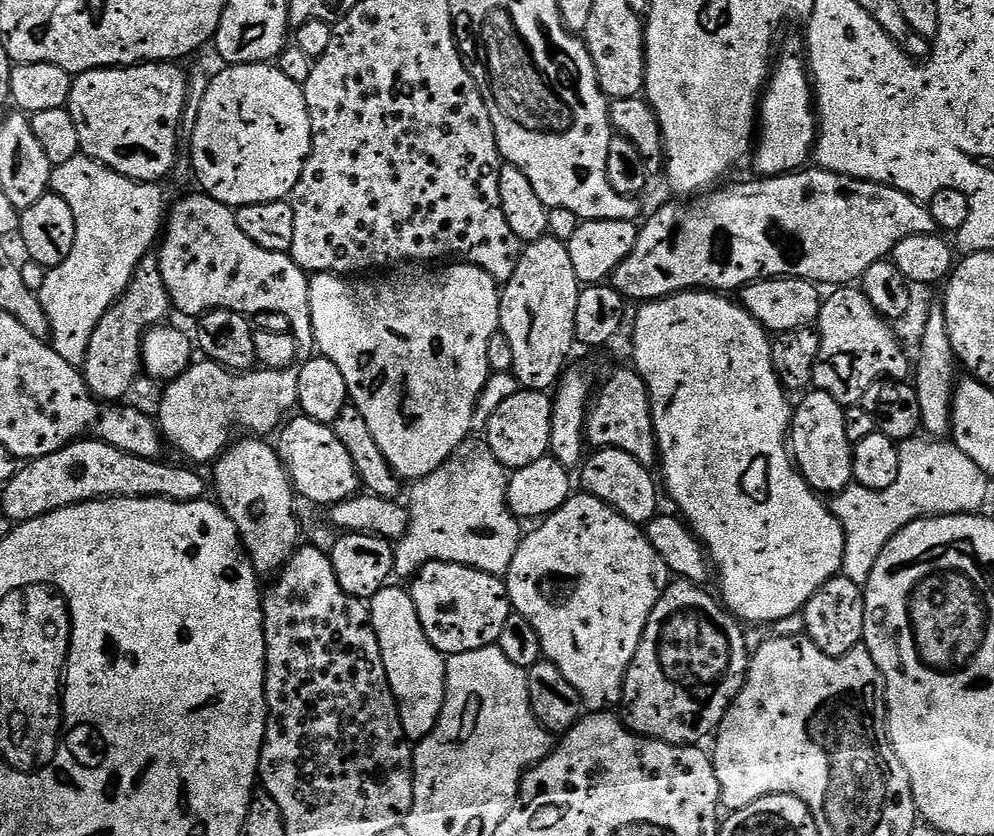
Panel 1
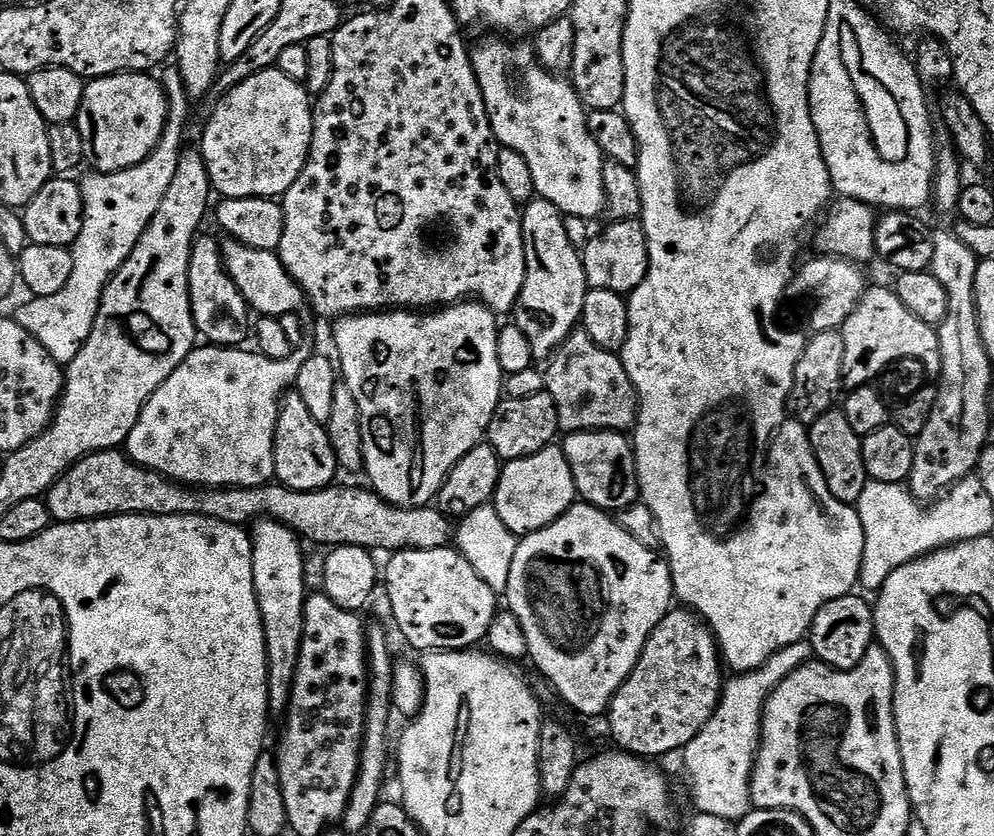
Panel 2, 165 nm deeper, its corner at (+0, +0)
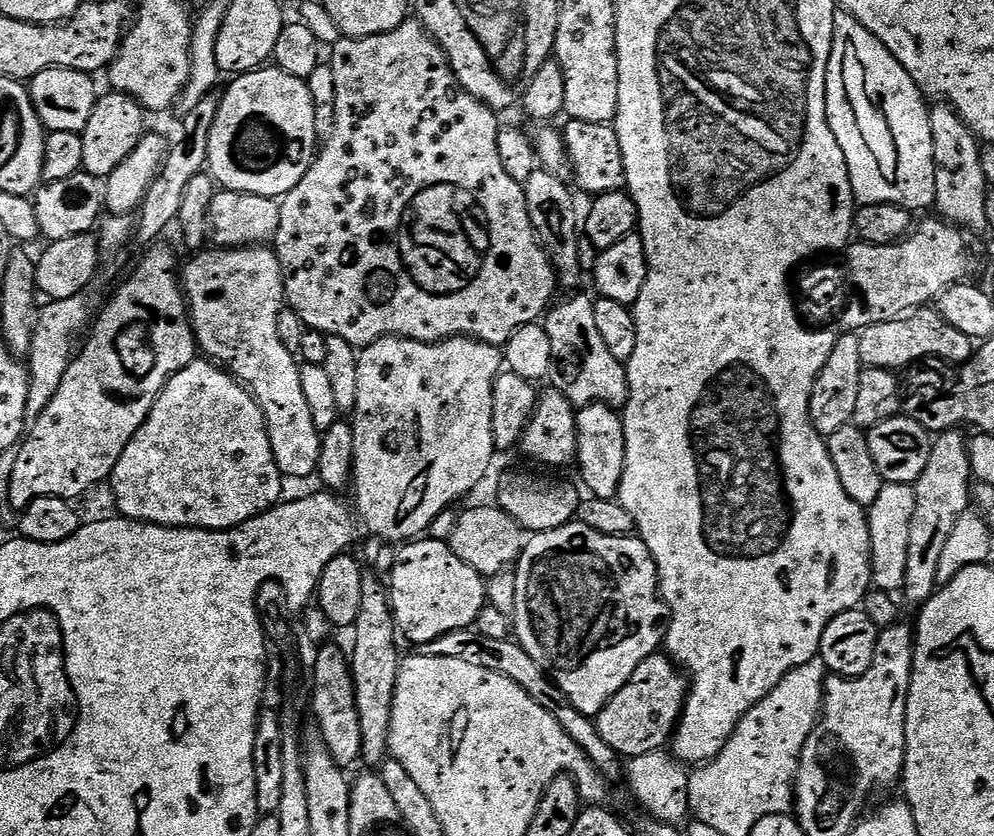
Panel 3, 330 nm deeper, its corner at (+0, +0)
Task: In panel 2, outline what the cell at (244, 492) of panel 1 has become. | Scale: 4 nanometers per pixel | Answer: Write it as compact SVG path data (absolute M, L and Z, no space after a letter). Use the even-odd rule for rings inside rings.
M257 520L251 525L252 537L252 569L254 570L254 590L260 611L260 621L264 627L266 638L266 658L268 659L268 711L273 717L280 718L288 711L290 694L294 686L294 674L298 670L298 654L302 646L302 630L304 629L304 602L306 589L304 586L305 549L300 549L301 541L296 533L291 532L284 524L276 520Z

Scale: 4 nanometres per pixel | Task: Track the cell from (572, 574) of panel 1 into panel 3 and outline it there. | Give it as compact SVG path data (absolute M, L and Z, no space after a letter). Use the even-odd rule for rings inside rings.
M571 522L566 525L561 526L558 529L546 530L545 532L535 533L525 543L524 553L520 555L520 559L516 561L514 565L514 571L516 574L516 590L514 593L514 599L516 599L516 616L514 612L514 636L519 644L526 650L526 654L530 654L530 658L534 658L534 662L538 662L538 666L542 666L544 671L548 673L549 676L552 677L553 682L555 682L560 689L562 690L562 694L566 694L566 698L570 698L570 702L574 702L574 706L578 710L582 710L582 714L586 714L587 716L595 717L598 715L602 709L606 706L606 702L610 702L610 698L614 698L614 694L618 694L618 690L622 690L622 686L626 686L626 682L630 678L630 674L634 674L634 670L638 670L638 666L642 661L647 658L647 656L657 655L658 649L656 648L665 643L666 640L666 605L660 595L660 579L658 578L658 574L656 573L656 563L654 562L654 558L650 554L650 550L644 545L639 538L635 535L629 534L627 536L607 536L606 534L598 534L598 530L590 530L590 526L586 526L585 524L581 524L579 522Z

